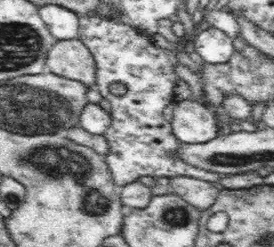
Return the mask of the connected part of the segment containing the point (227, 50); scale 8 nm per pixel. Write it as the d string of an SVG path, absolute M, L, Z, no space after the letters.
M209 27L194 39L193 50L200 54L205 63L225 64L233 56L233 39L219 28Z

